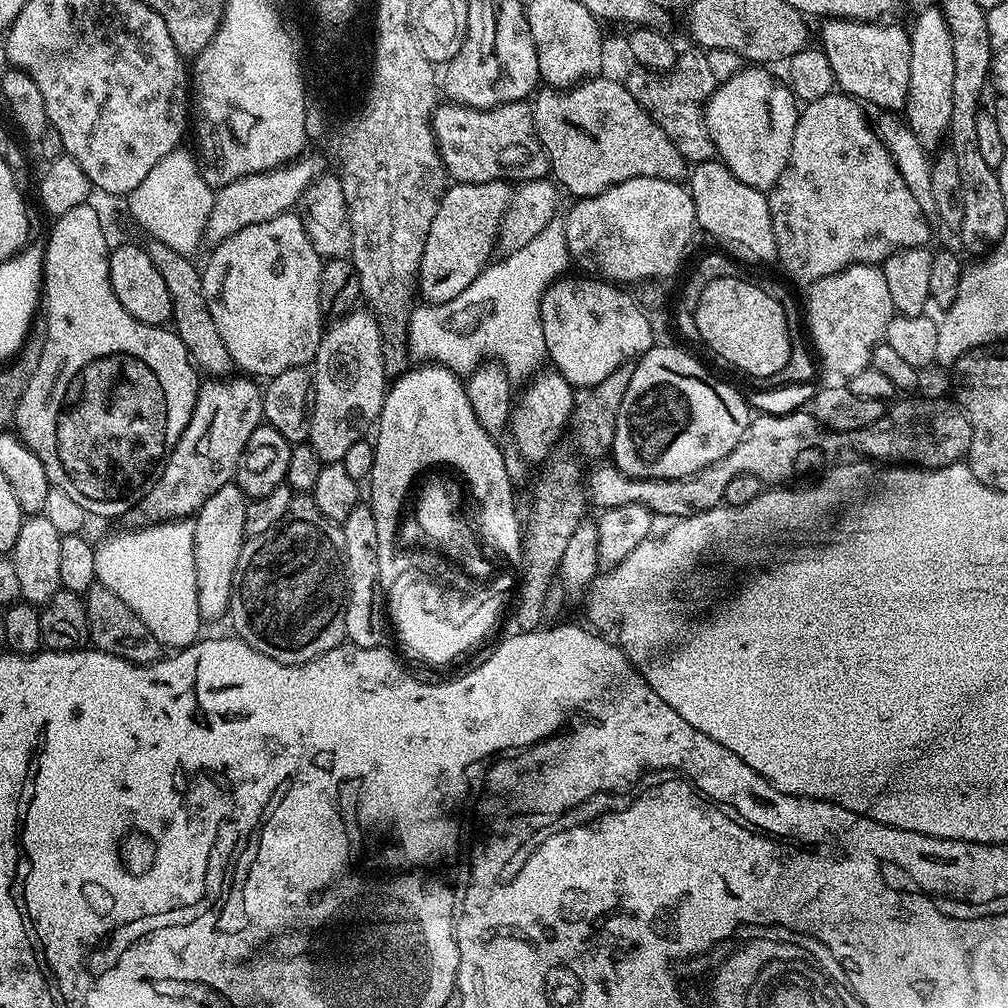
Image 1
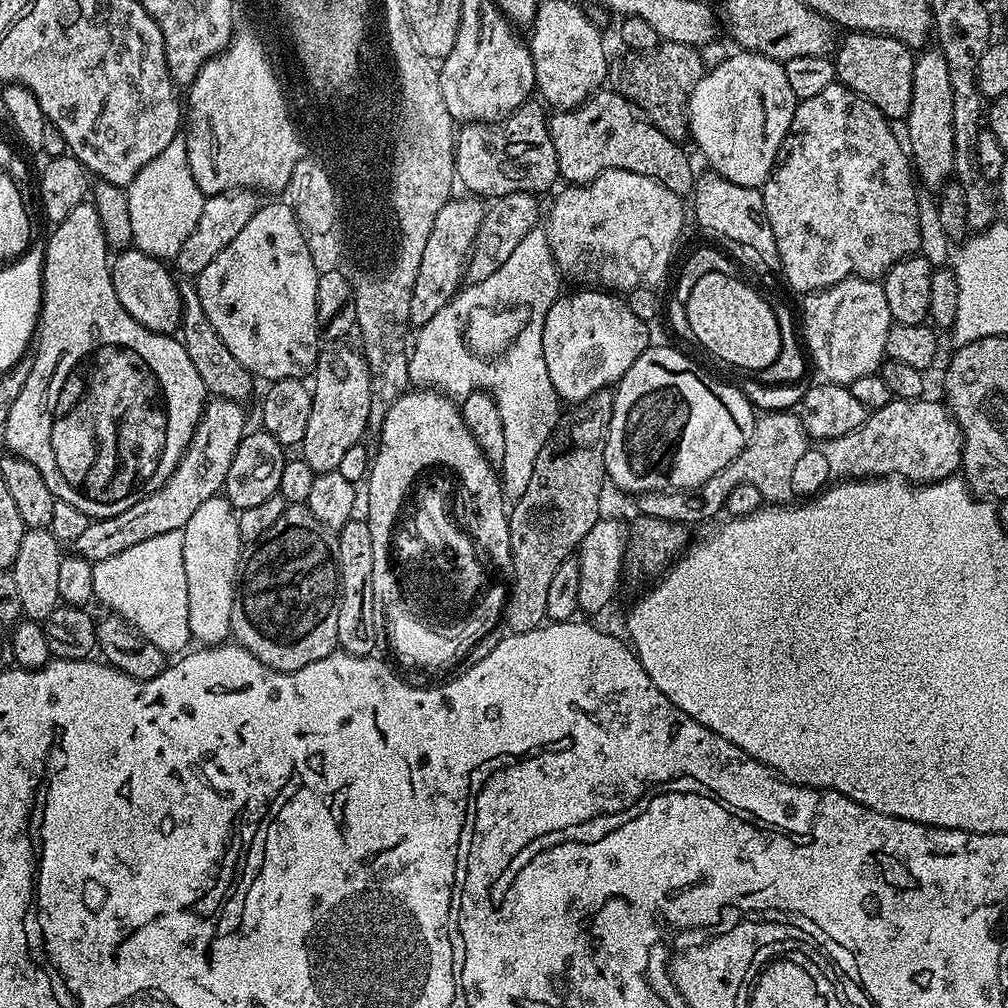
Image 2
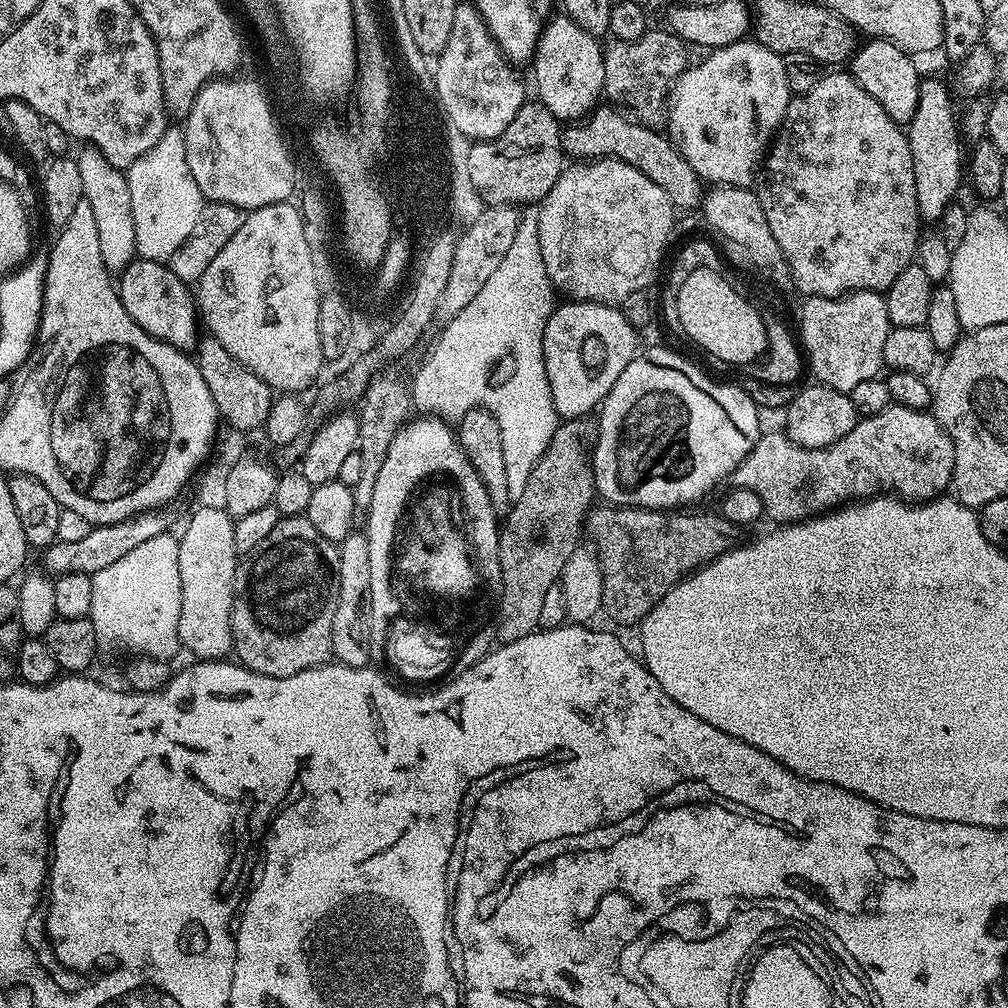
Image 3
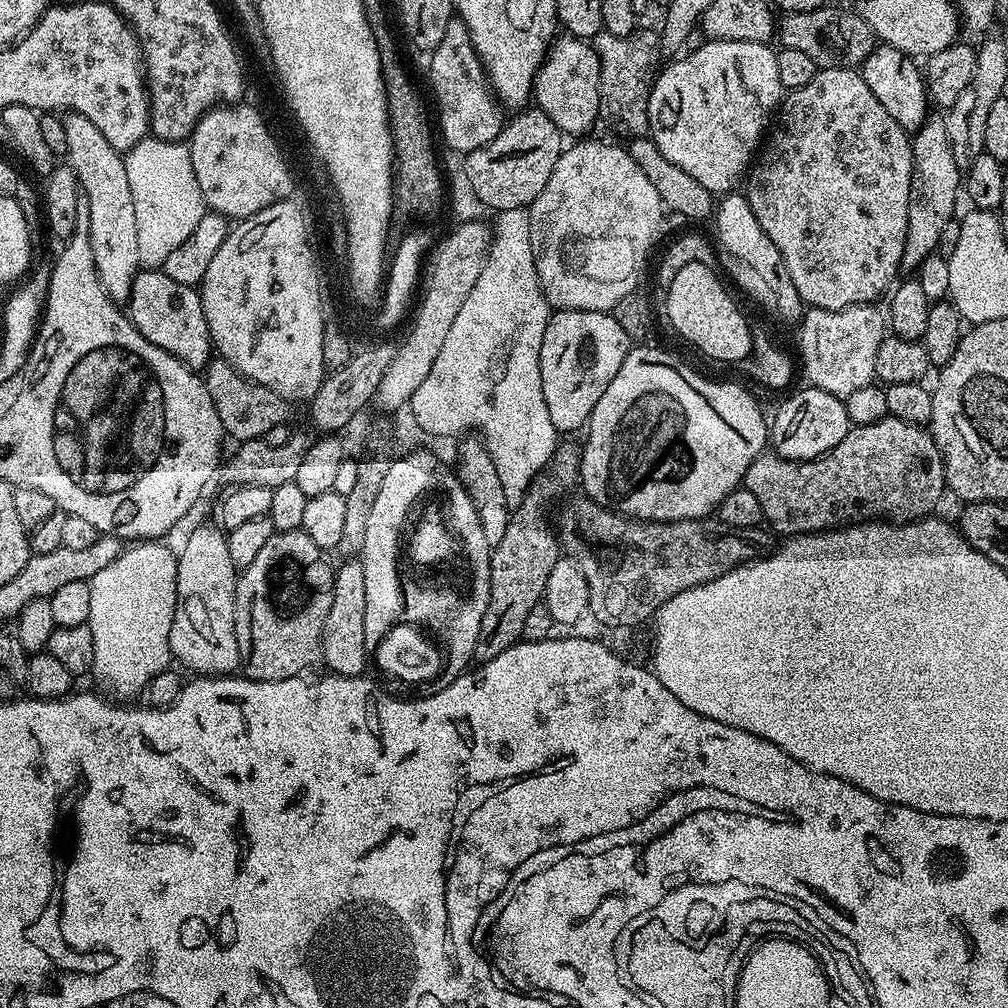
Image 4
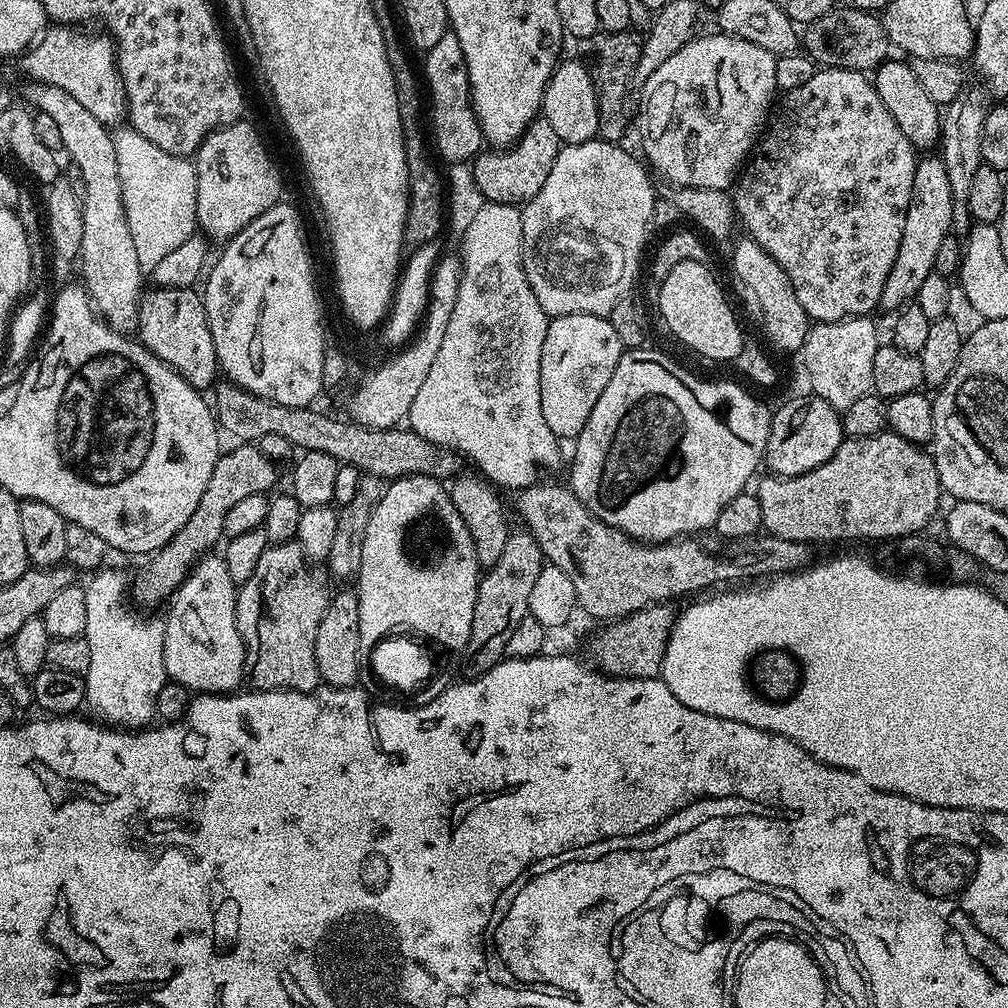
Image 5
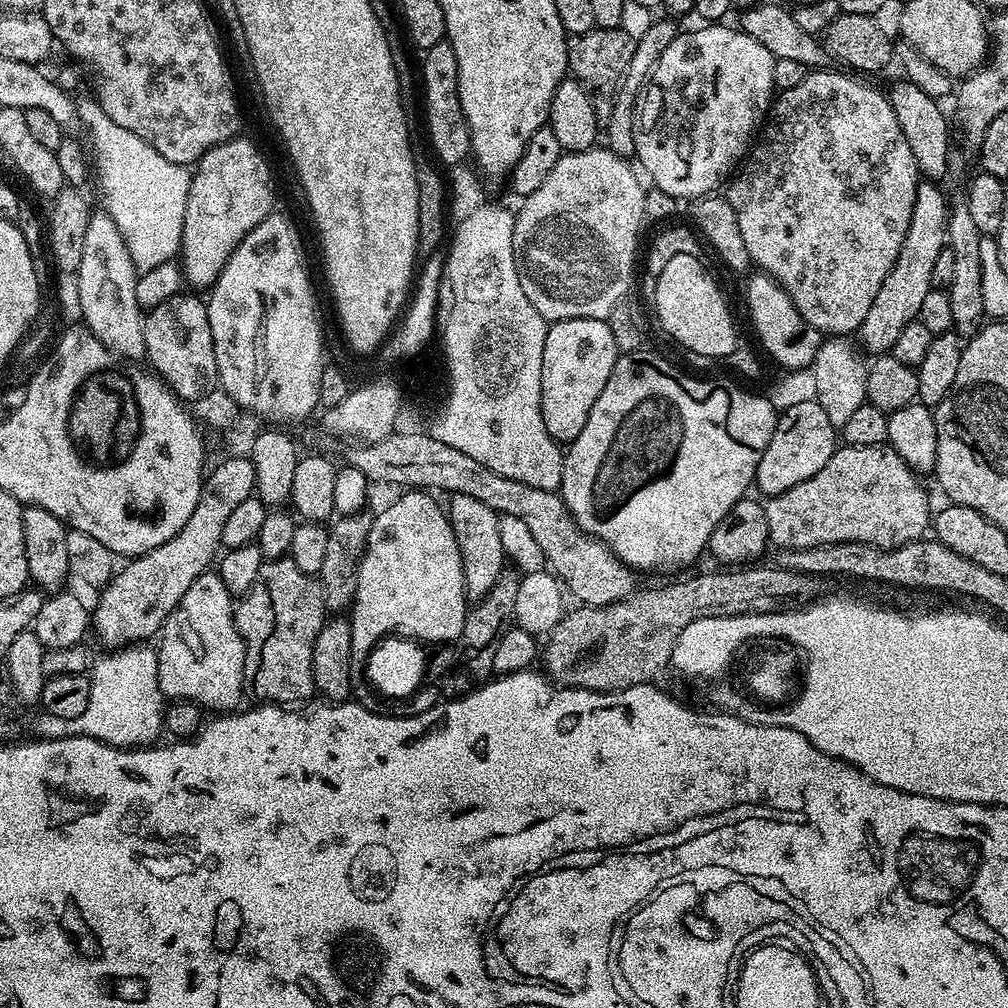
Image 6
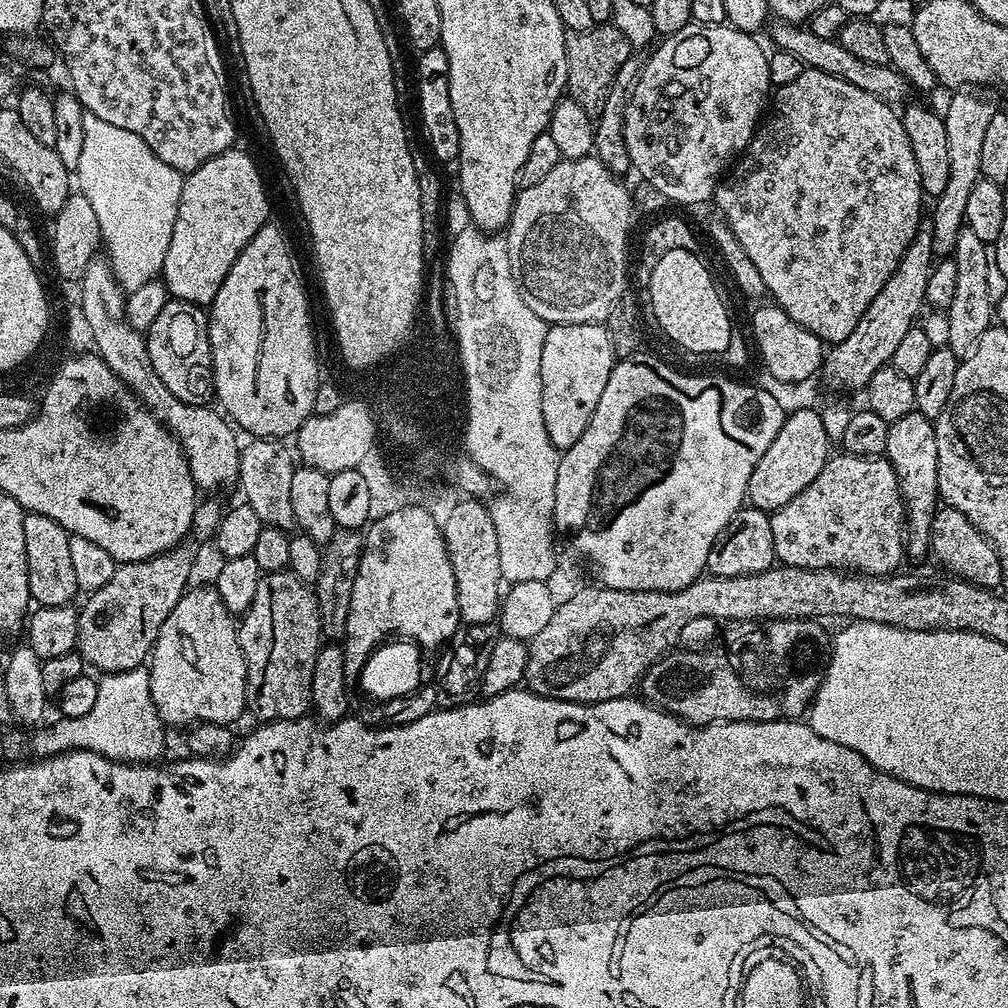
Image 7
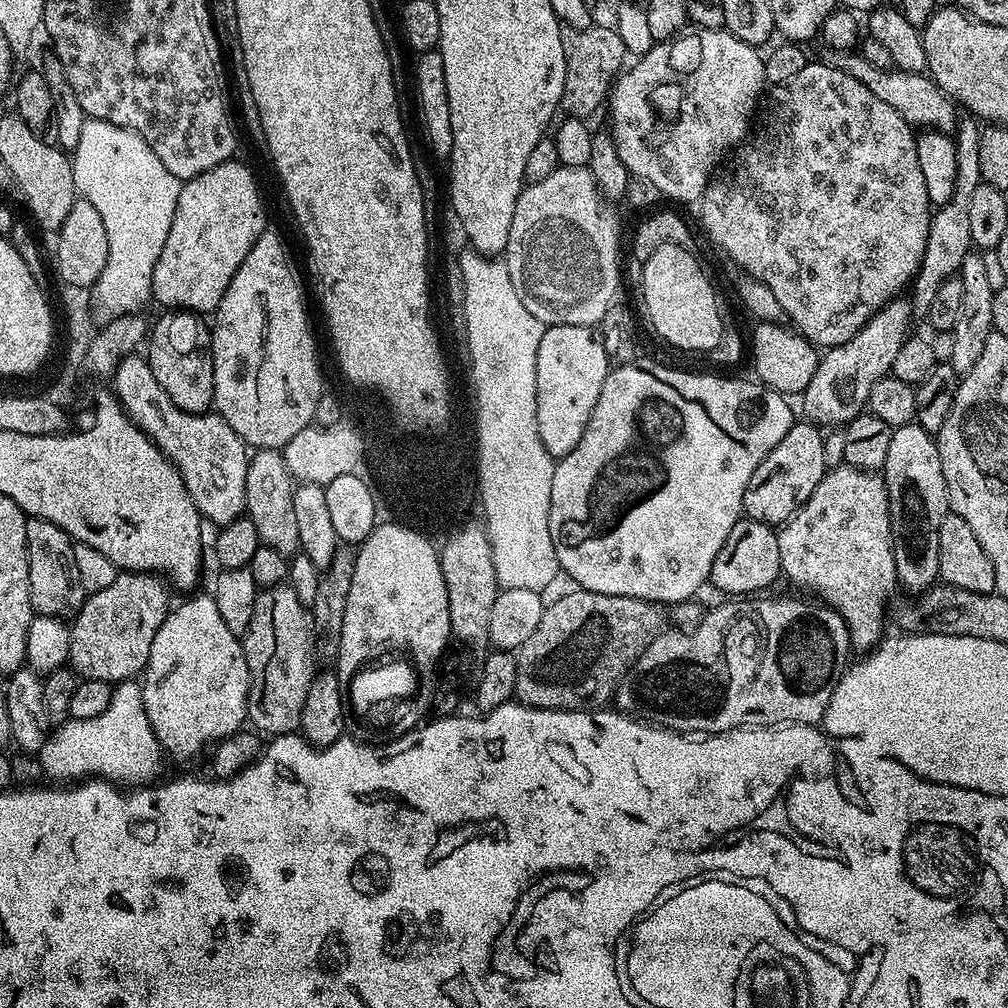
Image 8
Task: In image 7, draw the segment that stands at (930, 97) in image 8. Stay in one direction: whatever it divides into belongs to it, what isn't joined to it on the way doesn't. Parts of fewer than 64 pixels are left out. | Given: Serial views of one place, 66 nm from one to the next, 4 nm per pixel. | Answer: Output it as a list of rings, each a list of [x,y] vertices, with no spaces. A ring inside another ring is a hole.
[[[783,22],[774,24],[771,25],[771,28],[773,27],[772,40],[776,43],[775,47],[786,54],[796,55],[798,62],[802,62],[805,68],[834,74],[834,78],[842,78],[850,82],[850,86],[858,86],[858,90],[866,90],[874,94],[874,98],[887,100],[893,106],[899,105],[899,100],[909,99],[907,96],[908,92],[910,93],[910,85],[907,78],[888,64],[862,62],[862,58],[854,58],[854,54],[850,54],[850,50],[846,50],[846,46],[842,46],[839,39],[818,38],[818,34],[814,34],[806,26]]]

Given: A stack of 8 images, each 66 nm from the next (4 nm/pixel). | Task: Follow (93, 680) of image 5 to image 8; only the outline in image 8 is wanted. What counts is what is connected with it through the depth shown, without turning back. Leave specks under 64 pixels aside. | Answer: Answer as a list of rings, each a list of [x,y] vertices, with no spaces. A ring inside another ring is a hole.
[[[125,680],[117,683],[108,699],[108,706],[94,718],[82,718],[64,721],[55,729],[56,733],[45,739],[40,747],[38,759],[43,775],[53,776],[56,782],[80,782],[85,778],[99,778],[116,786],[148,786],[157,779],[160,772],[160,756],[162,749],[154,730],[150,726],[150,718],[146,718],[144,709],[144,690],[136,680]]]

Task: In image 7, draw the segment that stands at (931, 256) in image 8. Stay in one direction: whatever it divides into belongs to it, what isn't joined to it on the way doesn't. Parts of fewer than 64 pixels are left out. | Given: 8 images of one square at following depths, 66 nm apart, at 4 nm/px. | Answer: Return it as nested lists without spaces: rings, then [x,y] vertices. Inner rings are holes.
[[[956,90],[951,93],[948,100],[948,109],[943,109],[944,125],[946,126],[946,146],[950,150],[950,178],[946,181],[946,186],[942,189],[942,194],[935,197],[932,208],[932,250],[937,257],[948,258],[953,255],[955,242],[958,234],[966,227],[964,215],[966,214],[966,202],[970,198],[970,193],[974,191],[974,186],[980,179],[980,167],[982,166],[982,142],[986,138],[986,129],[990,127],[990,118],[998,111],[997,105],[992,105],[984,96],[979,96],[976,90]]]

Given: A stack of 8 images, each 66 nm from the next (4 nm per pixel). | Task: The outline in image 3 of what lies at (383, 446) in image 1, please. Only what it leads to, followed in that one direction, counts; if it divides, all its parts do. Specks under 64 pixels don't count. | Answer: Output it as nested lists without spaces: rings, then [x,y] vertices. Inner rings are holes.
[[[439,418],[420,419],[424,420],[409,419],[396,433],[394,442],[390,442],[386,462],[382,462],[382,470],[378,470],[378,482],[374,482],[374,498],[370,498],[366,513],[372,626],[376,630],[387,629],[402,607],[401,597],[394,594],[388,581],[388,540],[392,540],[392,520],[396,520],[396,512],[400,512],[400,504],[404,504],[404,492],[412,488],[412,480],[416,480],[416,476],[424,476],[424,472],[432,472],[432,468],[444,468],[444,472],[452,472],[452,476],[460,480],[460,496],[464,496],[464,508],[468,508],[468,512],[476,512],[476,520],[468,524],[468,536],[472,536],[472,544],[476,544],[476,552],[480,552],[480,568],[484,568],[484,576],[492,576],[497,581],[500,579],[500,561],[497,559],[500,554],[500,528],[498,513],[491,504],[491,496],[467,454],[460,449],[457,433],[453,429],[451,432],[448,429],[451,427]]]

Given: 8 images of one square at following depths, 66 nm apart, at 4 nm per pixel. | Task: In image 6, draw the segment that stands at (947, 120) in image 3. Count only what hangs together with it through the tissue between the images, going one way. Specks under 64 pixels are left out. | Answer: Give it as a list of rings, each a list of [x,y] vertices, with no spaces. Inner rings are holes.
[[[927,178],[921,179],[916,187],[914,198],[914,214],[910,214],[910,230],[906,230],[906,238],[902,238],[902,250],[898,250],[898,258],[894,258],[894,266],[890,266],[890,274],[882,281],[882,287],[870,311],[860,327],[858,338],[864,342],[863,351],[871,354],[891,353],[894,342],[898,342],[898,334],[912,320],[917,319],[922,310],[922,302],[934,285],[934,262],[938,262],[938,254],[946,246],[949,197],[944,197],[939,183]]]

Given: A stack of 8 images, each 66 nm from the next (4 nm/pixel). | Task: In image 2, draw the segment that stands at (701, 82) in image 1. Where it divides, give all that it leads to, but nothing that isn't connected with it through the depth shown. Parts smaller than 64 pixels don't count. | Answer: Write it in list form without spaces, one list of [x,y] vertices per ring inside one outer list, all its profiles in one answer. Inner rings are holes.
[[[666,40],[657,44],[654,50],[629,57],[616,76],[615,87],[650,123],[658,126],[662,134],[677,142],[683,141],[688,136],[688,96],[706,71],[701,49]]]

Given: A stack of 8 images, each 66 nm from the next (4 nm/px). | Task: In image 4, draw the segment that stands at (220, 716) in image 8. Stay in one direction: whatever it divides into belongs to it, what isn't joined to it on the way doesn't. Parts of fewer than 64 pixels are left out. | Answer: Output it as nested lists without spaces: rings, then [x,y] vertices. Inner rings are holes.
[[[219,527],[196,528],[188,536],[188,541],[184,544],[184,549],[179,549],[176,562],[176,609],[174,618],[170,626],[170,650],[173,661],[185,664],[197,677],[201,676],[227,676],[235,673],[240,668],[240,651],[238,650],[238,638],[236,637],[236,627],[234,626],[234,606],[236,605],[236,581],[238,579],[238,569],[234,562],[230,562],[230,550],[228,549],[228,537]]]

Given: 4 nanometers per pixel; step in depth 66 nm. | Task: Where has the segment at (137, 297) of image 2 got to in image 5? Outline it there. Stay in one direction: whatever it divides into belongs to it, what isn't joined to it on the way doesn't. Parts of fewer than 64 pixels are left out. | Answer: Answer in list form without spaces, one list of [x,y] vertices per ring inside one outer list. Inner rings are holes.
[[[149,287],[140,298],[140,322],[138,339],[154,355],[162,358],[190,386],[201,390],[211,389],[218,380],[218,365],[214,338],[204,309],[204,297],[195,287],[157,288]],[[217,376],[217,377],[216,377]]]

